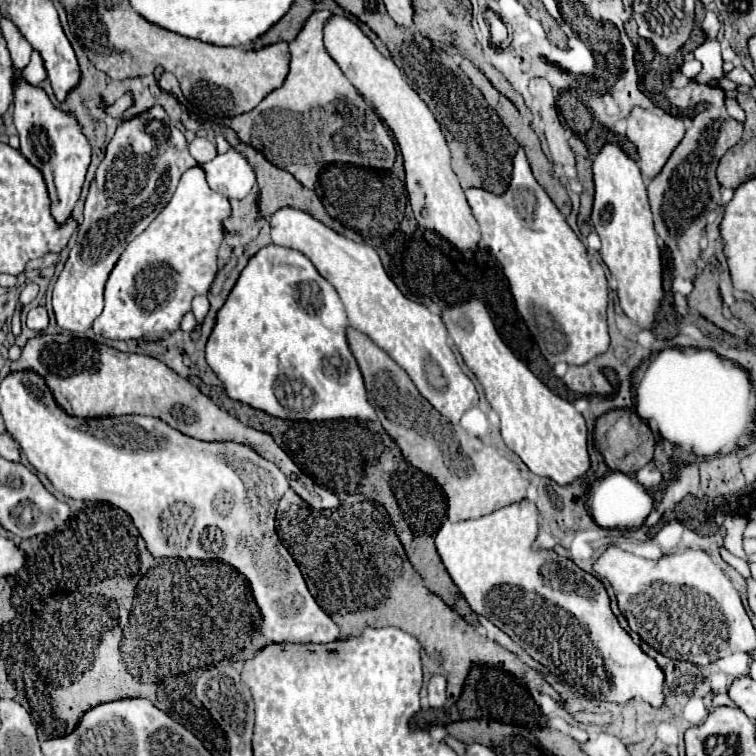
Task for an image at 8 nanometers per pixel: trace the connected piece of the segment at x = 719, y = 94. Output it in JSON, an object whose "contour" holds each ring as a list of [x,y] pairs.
{"contour":[[[690,83],[684,89],[668,89],[666,93],[668,101],[676,107],[692,107],[696,103],[708,103],[710,107],[696,113],[690,121],[690,127],[686,129],[684,139],[680,141],[680,145],[676,147],[676,153],[670,155],[670,159],[666,161],[666,165],[662,167],[662,171],[648,183],[648,199],[650,199],[650,207],[652,207],[652,215],[654,215],[654,227],[656,227],[656,235],[666,243],[666,247],[672,253],[674,259],[674,273],[684,277],[684,279],[694,279],[696,269],[694,261],[700,257],[700,235],[706,227],[706,211],[716,211],[718,203],[720,203],[720,183],[716,181],[716,165],[720,161],[720,157],[742,139],[742,123],[732,119],[726,111],[724,103],[724,91],[720,87],[710,87],[710,85],[700,85],[700,83]]]}

